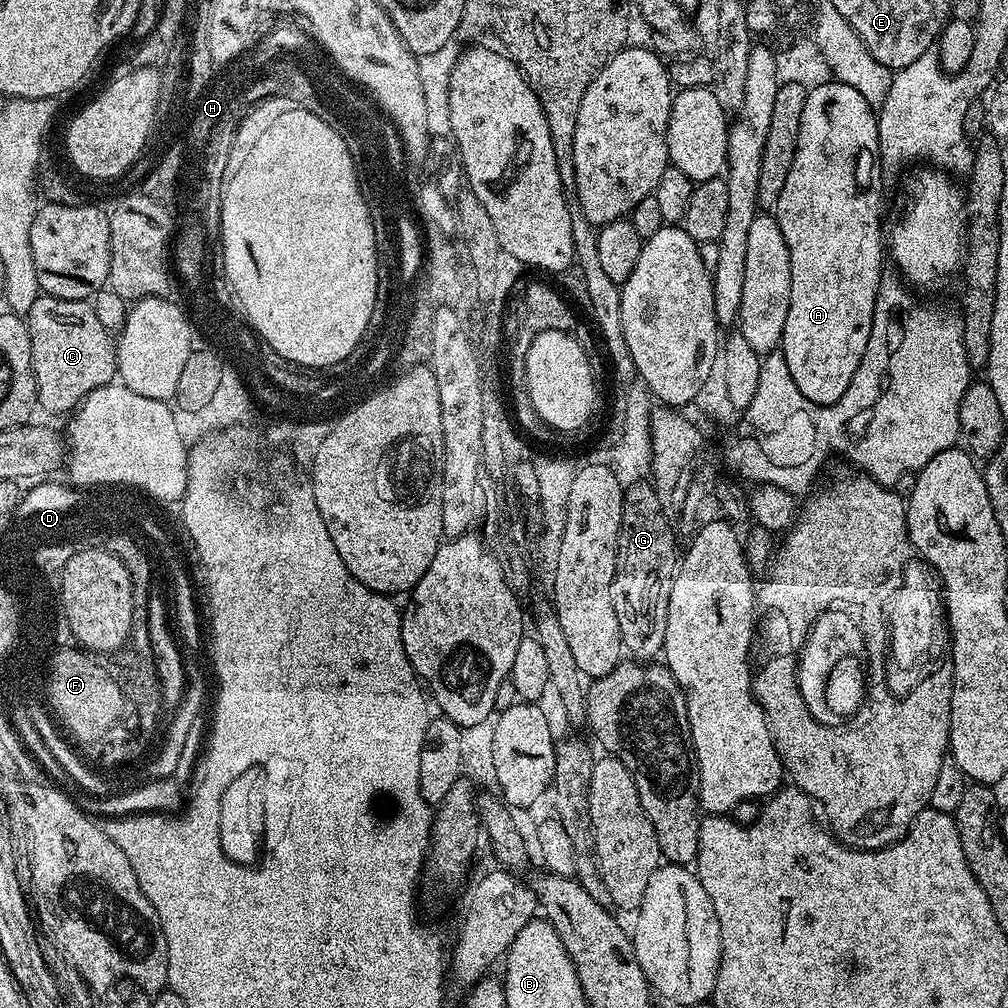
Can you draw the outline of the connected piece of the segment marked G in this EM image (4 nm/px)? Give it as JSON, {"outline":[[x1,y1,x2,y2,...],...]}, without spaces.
{"outline":[[651,484,629,485,624,493,622,526,619,527,612,597,624,649,631,659,641,662,653,661,663,653,670,590,678,567,676,540,661,503,660,494]]}

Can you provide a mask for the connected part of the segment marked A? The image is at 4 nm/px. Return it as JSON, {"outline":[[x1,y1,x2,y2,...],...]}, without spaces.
{"outline":[[829,79,827,83,820,84,817,88,814,88,814,86,808,88,806,106,802,109,802,127,798,130,798,150,794,150,794,163,790,165,790,174,786,174,786,186,782,186,782,194,778,194,778,202,774,209,774,215,778,226,781,227,790,258,790,304,786,315,784,332,781,334,778,348,779,351,784,353,786,366,790,366,792,384,798,386,798,390,803,394,805,400,809,400,815,404,833,404,834,402,838,402,838,398,842,398,842,394,846,394,846,386,850,386,850,378,854,378,854,370,858,370,858,362,862,362,862,354,866,354,866,342,870,342,870,330,874,322,874,302,876,301,878,286,882,279,880,267,883,266,884,260,886,264,886,236,883,231,880,233,880,172,882,173,882,165,880,162,880,147,878,146,877,113,874,111,873,105,868,104,866,98,862,98,862,94,858,94,858,90,854,90,854,86,846,86,841,80,834,79]]}

